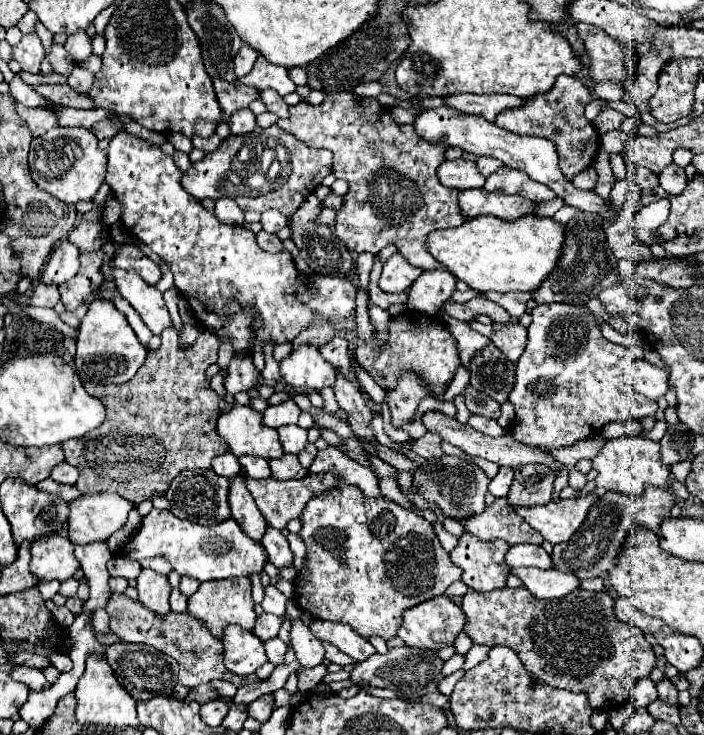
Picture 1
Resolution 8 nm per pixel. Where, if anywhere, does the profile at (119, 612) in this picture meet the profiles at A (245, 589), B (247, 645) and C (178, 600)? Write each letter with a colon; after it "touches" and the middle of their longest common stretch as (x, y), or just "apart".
A: touches (203, 625)
B: touches (227, 668)
C: touches (178, 612)

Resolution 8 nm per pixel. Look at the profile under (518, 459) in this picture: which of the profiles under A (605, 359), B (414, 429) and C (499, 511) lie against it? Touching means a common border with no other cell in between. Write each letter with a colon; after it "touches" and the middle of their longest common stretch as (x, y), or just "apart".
A: touches (526, 444)
B: touches (423, 423)
C: apart

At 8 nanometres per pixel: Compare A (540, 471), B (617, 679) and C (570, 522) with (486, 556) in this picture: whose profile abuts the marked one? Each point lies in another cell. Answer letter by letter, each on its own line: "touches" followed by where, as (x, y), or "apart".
A: apart
B: touches (486, 590)
C: apart

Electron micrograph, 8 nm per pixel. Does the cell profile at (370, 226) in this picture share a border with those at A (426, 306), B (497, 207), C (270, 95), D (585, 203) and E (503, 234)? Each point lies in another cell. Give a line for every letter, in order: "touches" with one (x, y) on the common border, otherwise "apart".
A: touches (433, 269)
B: touches (459, 206)
C: touches (288, 116)
D: touches (427, 140)
E: touches (435, 231)

